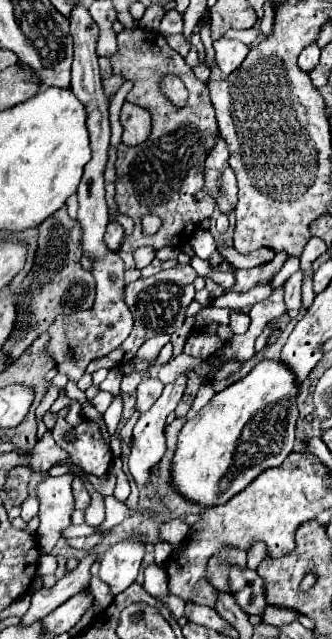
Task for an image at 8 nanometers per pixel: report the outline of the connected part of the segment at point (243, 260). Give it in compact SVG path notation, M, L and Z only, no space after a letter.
M215 242L215 248L235 266L235 268L255 268L259 264L265 264L265 262L271 262L275 252L271 252L269 248L261 248L261 250L255 250L251 254L239 254L233 246L225 246L225 242L217 244Z

